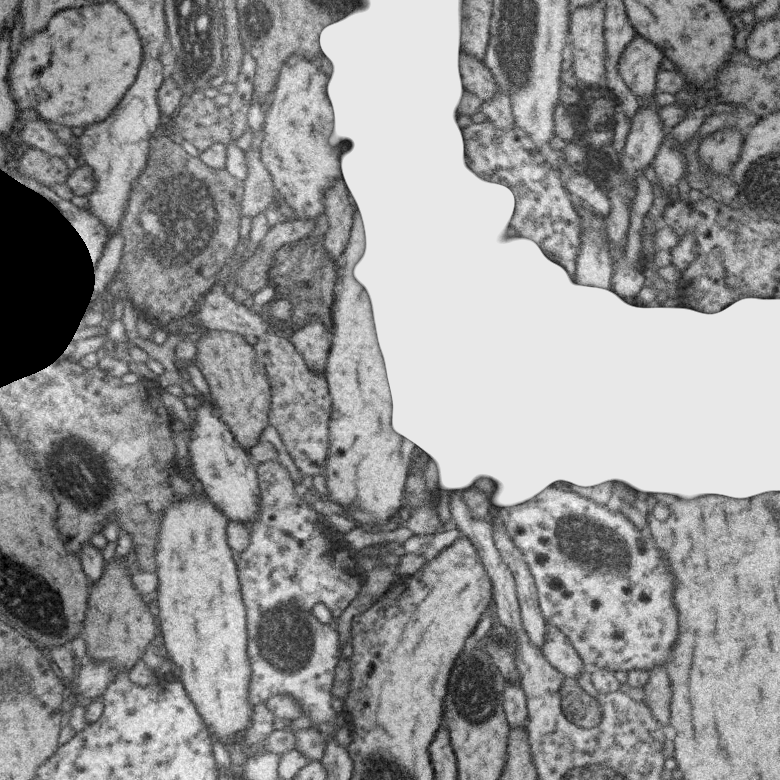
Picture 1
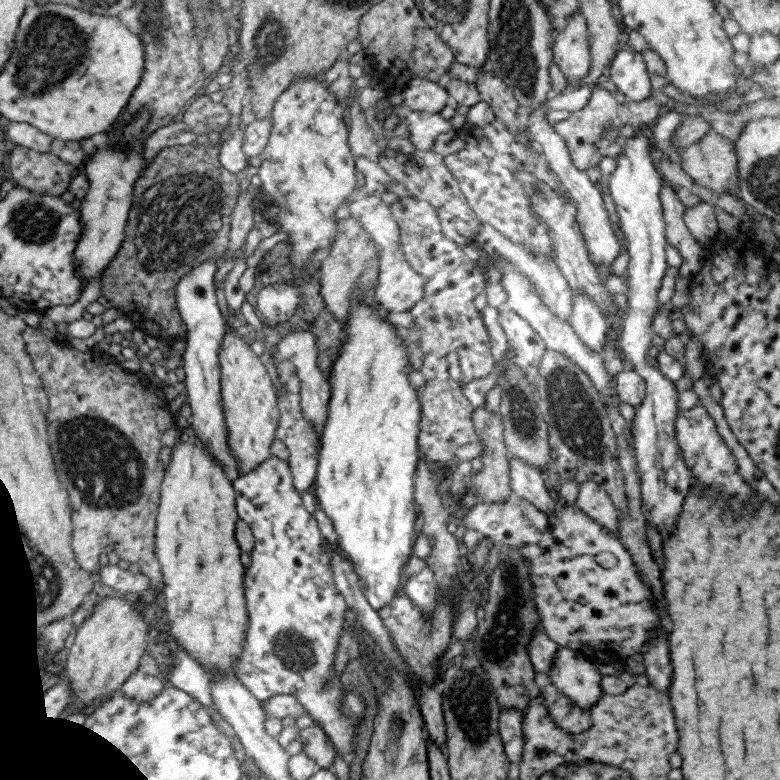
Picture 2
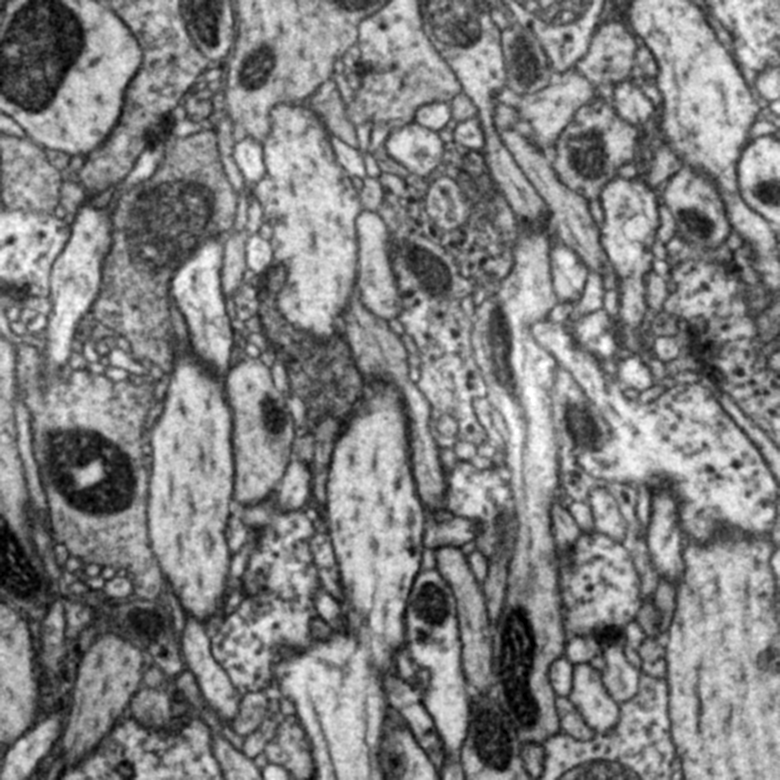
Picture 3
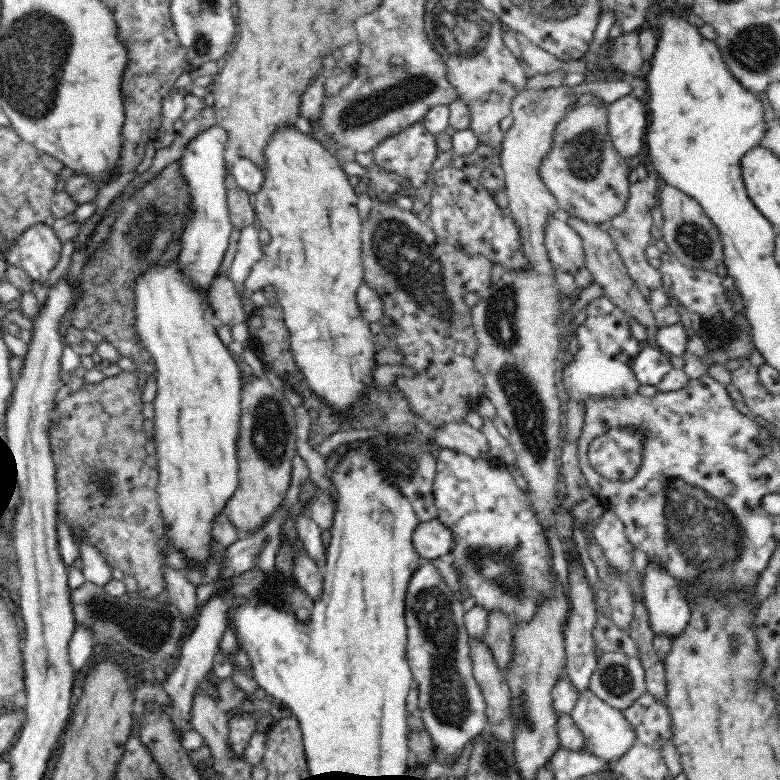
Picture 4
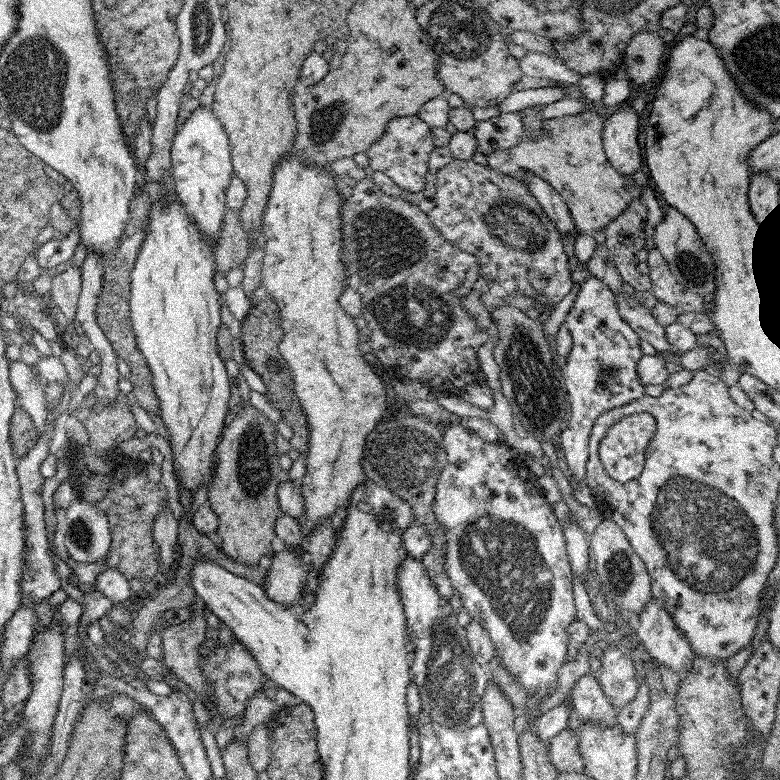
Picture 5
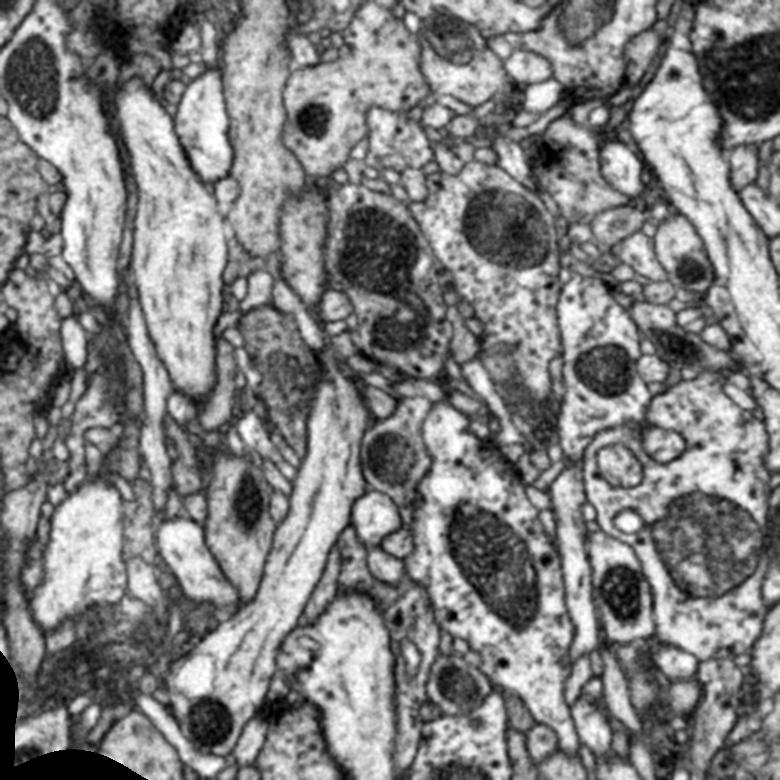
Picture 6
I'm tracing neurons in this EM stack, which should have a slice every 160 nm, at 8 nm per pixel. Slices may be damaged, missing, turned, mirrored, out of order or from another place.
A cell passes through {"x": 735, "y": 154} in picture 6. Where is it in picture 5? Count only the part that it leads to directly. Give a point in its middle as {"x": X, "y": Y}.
{"x": 777, "y": 152}

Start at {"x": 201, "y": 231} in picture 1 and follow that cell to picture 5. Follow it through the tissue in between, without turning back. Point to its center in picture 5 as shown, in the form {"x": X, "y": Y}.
{"x": 112, "y": 314}

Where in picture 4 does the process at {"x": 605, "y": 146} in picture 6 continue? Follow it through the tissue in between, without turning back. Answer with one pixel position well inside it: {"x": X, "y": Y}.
{"x": 626, "y": 118}

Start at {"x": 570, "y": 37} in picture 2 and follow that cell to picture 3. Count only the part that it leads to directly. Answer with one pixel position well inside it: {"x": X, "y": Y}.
{"x": 549, "y": 112}

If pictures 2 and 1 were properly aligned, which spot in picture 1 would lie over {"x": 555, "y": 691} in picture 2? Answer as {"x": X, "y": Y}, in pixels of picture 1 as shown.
{"x": 565, "y": 690}

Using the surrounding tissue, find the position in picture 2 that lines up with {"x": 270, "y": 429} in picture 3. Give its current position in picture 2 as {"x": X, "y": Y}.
{"x": 266, "y": 427}

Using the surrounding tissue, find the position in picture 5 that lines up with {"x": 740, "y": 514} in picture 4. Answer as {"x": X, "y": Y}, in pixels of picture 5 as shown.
{"x": 734, "y": 509}

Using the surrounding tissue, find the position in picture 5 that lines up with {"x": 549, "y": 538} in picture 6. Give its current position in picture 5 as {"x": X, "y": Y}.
{"x": 554, "y": 533}

